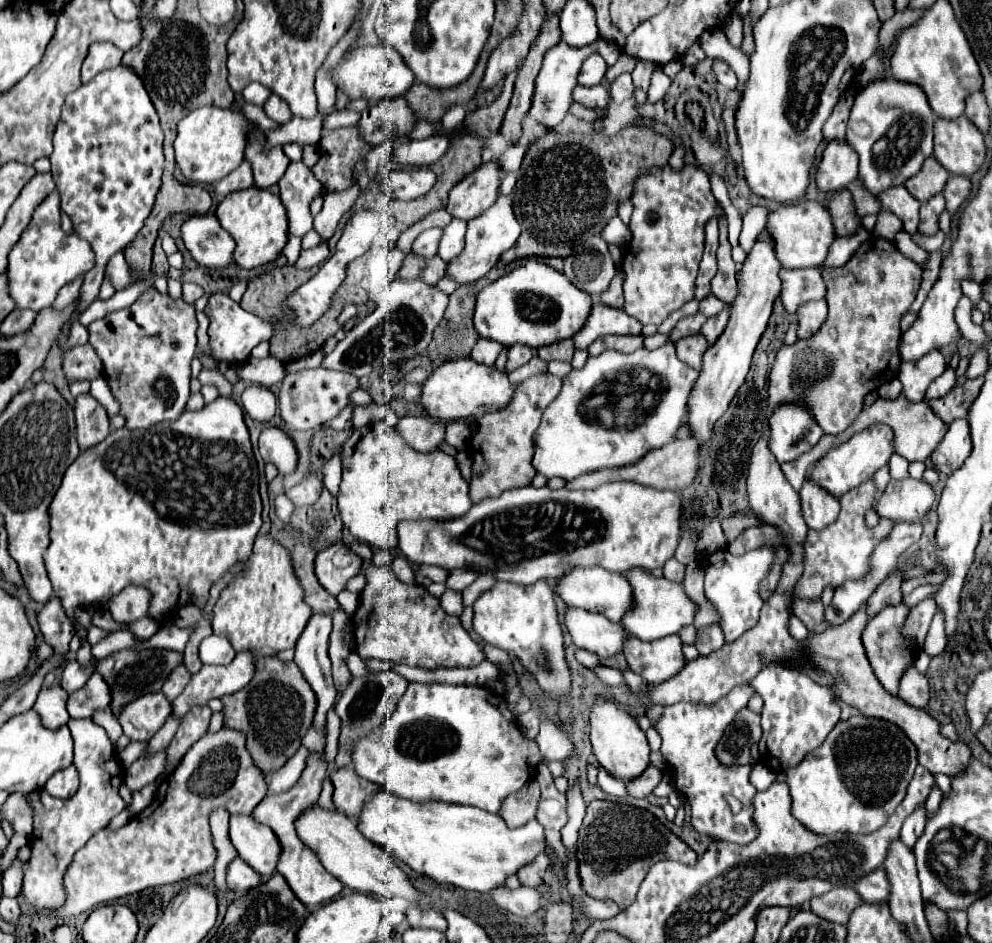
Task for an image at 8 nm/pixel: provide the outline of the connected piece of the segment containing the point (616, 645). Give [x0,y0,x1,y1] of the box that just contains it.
[564,606,626,660]

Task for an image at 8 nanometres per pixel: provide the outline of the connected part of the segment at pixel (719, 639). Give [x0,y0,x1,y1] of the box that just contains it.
[694,624,724,656]

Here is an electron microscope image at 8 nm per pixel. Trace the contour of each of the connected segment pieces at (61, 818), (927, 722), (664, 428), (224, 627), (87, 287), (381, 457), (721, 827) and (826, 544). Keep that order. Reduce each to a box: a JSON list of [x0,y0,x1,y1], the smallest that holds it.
[[22,720,126,914],[804,604,972,778],[534,342,698,480],[212,534,310,658],[50,66,164,346],[338,422,472,550],[656,684,758,844],[790,482,894,604]]

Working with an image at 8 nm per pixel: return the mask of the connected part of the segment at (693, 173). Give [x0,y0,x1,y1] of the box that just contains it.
[622,166,718,326]

